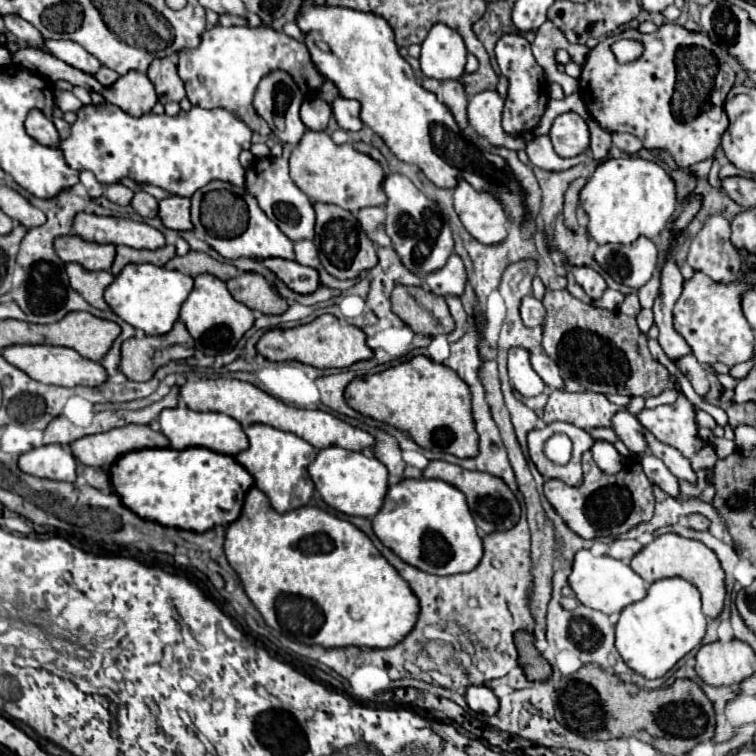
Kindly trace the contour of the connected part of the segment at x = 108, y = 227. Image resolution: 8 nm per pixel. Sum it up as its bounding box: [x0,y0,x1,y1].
[73,212,167,250]

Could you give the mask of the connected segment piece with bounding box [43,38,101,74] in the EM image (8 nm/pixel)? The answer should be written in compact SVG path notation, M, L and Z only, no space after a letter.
M43 40L45 42L45 50L51 52L53 56L57 56L59 60L71 64L73 68L79 68L87 74L95 74L95 70L99 70L101 62L89 54L87 50L83 50L83 46L79 46L77 42L71 40Z

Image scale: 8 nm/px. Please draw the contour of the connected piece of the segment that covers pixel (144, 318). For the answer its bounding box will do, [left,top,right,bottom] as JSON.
[105,264,193,334]

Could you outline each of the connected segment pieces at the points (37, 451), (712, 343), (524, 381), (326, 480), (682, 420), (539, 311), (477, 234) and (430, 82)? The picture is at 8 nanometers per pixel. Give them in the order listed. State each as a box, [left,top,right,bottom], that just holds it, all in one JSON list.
[[19,444,77,480],[673,270,753,366],[509,348,545,396],[309,446,389,518],[637,394,717,472],[521,296,545,328],[453,180,507,246],[423,78,467,128]]

